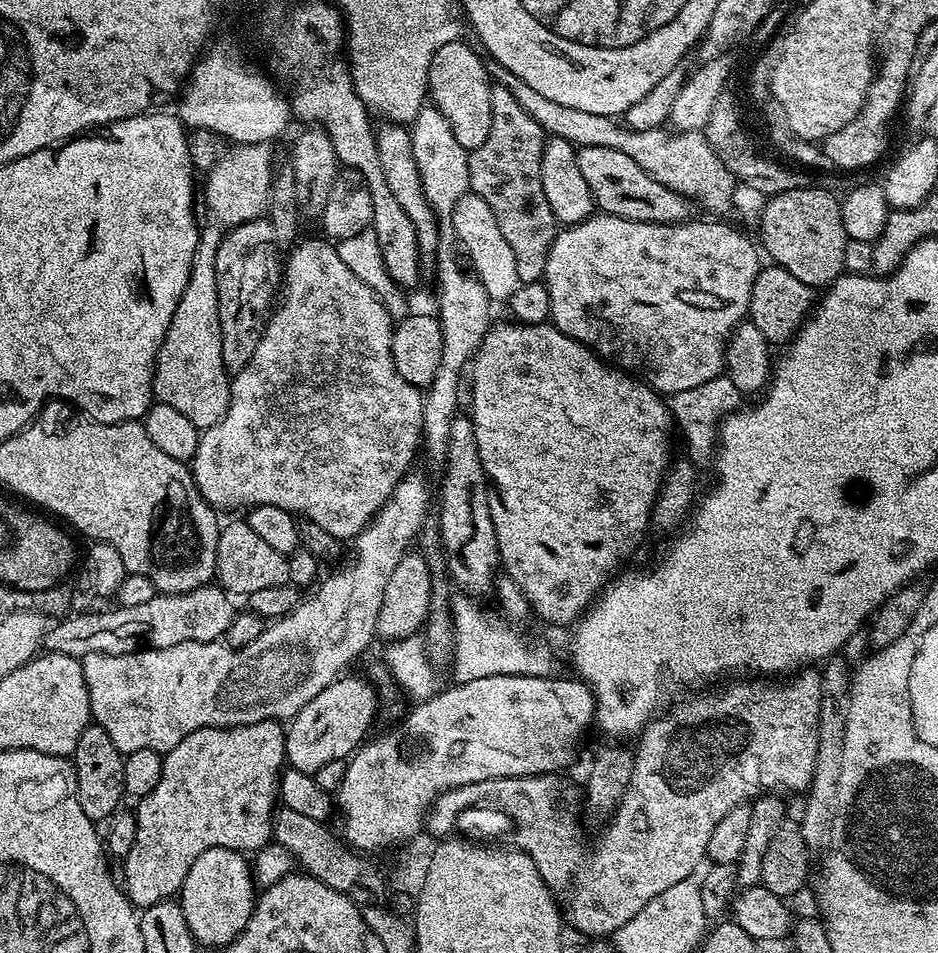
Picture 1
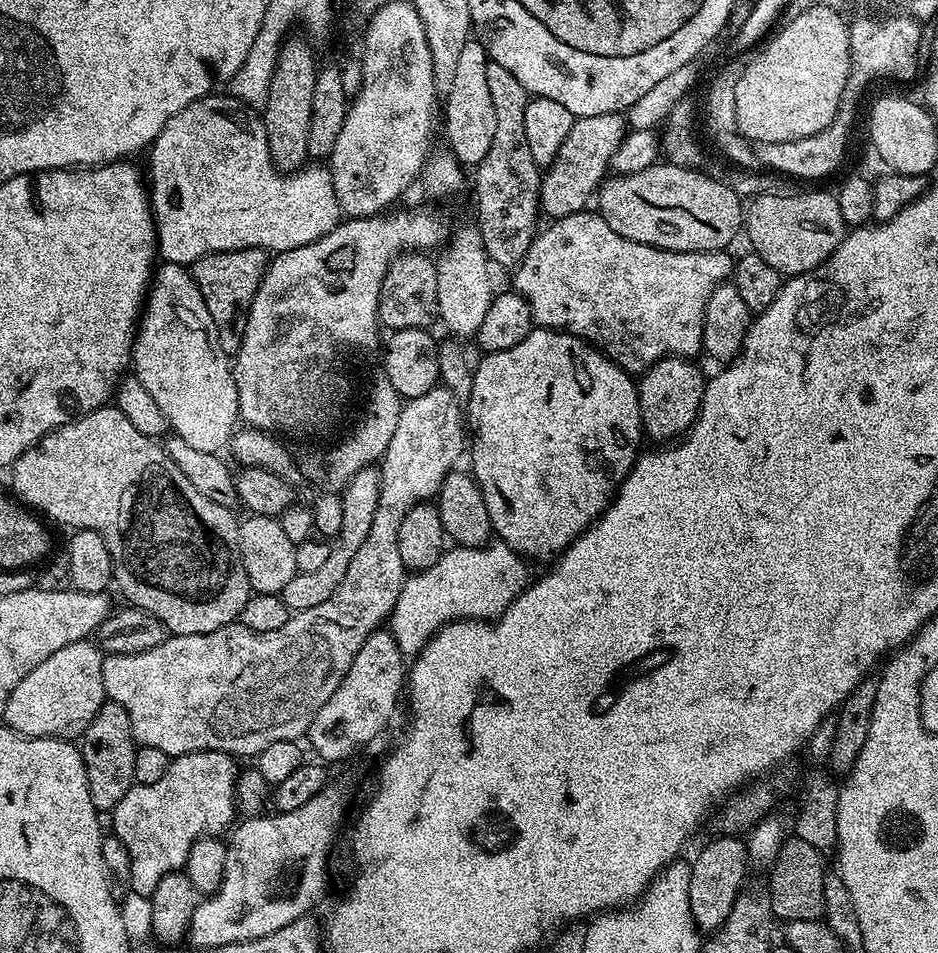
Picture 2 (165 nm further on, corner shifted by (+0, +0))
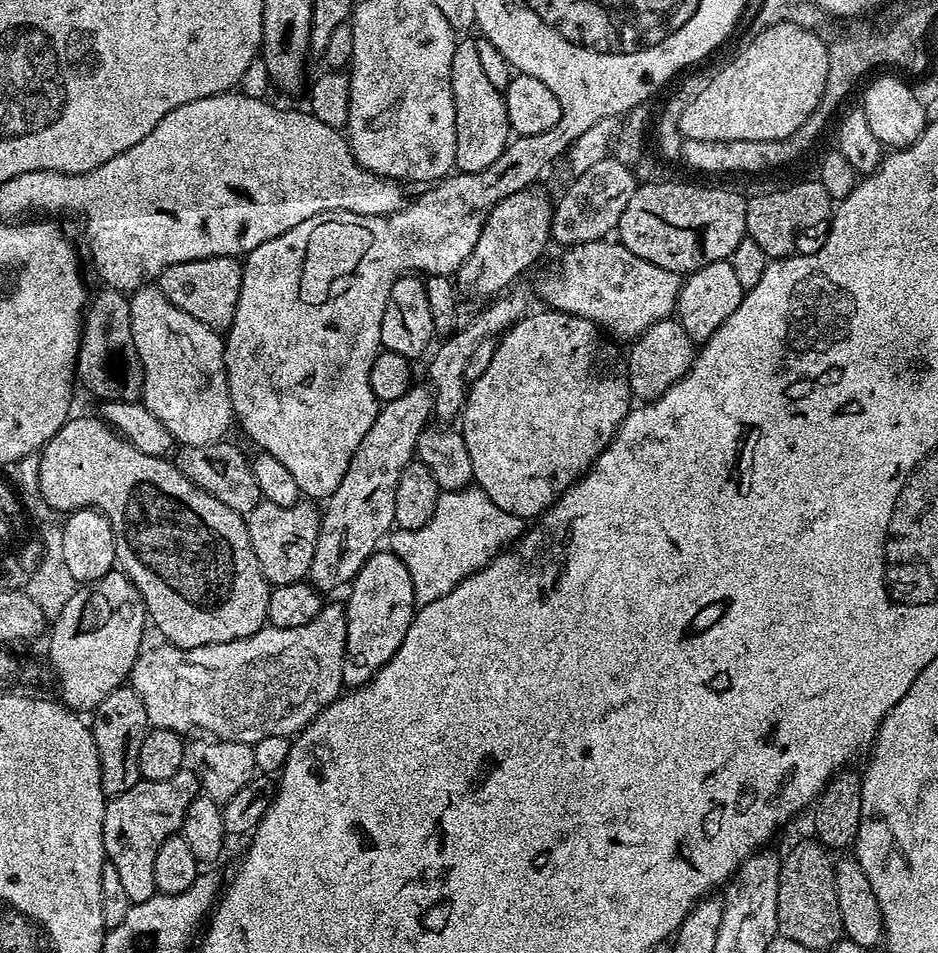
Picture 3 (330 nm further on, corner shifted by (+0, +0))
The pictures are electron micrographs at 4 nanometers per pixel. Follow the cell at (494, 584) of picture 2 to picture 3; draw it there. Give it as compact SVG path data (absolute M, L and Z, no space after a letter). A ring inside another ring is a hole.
M475 486L441 492L438 506L426 526L418 530L396 528L386 537L387 551L393 552L410 570L417 605L429 604L454 590L470 574L480 572L498 553L511 549L526 531L526 520L502 510Z

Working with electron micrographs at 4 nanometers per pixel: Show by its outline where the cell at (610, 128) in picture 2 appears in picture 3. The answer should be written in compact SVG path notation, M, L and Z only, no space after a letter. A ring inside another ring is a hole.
M540 186L524 188L518 194L510 194L510 198L502 198L502 202L498 202L498 206L494 206L494 210L490 210L490 214L486 218L486 226L482 226L482 234L478 234L478 242L475 243L474 250L470 254L470 258L466 258L466 262L462 262L462 266L458 271L456 271L456 275L454 277L456 288L459 289L461 293L469 292L469 294L472 296L488 296L484 298L492 298L497 294L503 293L505 290L511 289L513 285L515 285L512 283L514 283L515 280L518 279L519 276L522 275L523 272L526 271L527 268L530 267L531 264L534 263L535 260L547 250L548 244L550 245L550 241L552 240L553 209L553 201L551 199L548 201L547 194L540 189Z

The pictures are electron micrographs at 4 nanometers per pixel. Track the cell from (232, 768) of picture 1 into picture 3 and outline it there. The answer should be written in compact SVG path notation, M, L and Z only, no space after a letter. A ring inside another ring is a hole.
M181 770L174 778L154 782L143 778L130 790L111 797L104 805L102 818L102 842L106 860L118 870L119 881L126 890L130 904L146 902L157 893L154 882L154 858L166 842L183 829L186 810L201 791L195 772Z

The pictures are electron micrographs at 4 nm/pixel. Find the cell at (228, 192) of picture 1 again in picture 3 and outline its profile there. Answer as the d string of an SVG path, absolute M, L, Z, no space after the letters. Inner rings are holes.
M156 286L136 289L128 305L130 334L134 334L134 350L138 350L144 371L142 402L146 410L170 430L177 445L193 448L225 439L234 417L221 333L198 322L186 310L178 310Z

